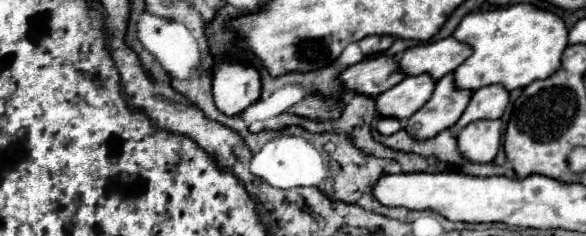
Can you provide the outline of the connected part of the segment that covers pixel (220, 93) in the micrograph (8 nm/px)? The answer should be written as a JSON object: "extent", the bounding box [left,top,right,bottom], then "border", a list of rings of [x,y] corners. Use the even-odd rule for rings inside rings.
{"extent":[212,62,260,116],"border":[[[220,62],[214,72],[212,94],[216,108],[226,116],[240,116],[250,104],[260,100],[260,74],[256,68],[240,62]]]}

